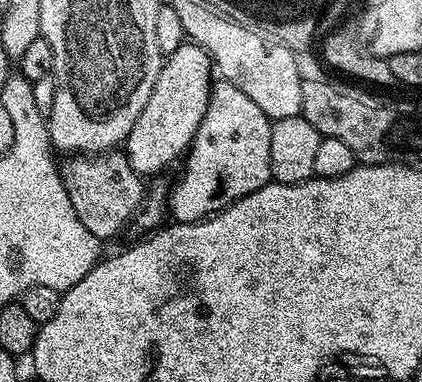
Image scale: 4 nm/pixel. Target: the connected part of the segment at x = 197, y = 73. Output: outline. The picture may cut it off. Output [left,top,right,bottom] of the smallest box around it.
[126,42,214,178]

